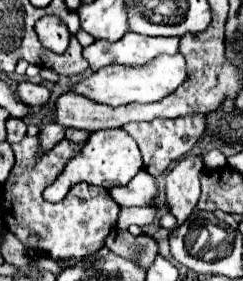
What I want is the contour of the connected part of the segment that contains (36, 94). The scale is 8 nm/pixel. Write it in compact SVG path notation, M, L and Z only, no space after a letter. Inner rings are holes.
M20 82L16 92L18 92L18 98L28 106L44 106L50 98L50 90L46 86L32 84L32 82Z

